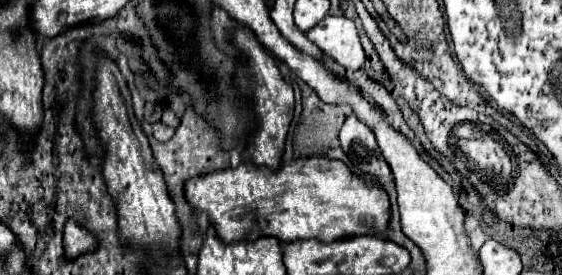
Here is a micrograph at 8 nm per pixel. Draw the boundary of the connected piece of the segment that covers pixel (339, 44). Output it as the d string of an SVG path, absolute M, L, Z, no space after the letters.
M345 16L323 18L307 32L307 38L347 70L359 70L365 62L365 52L359 42L357 28L353 20Z

